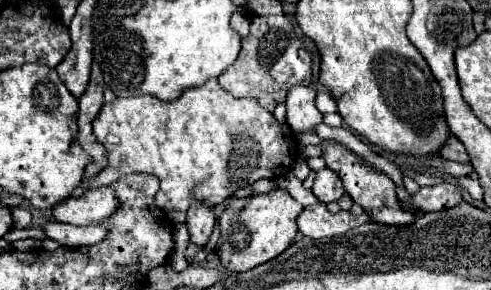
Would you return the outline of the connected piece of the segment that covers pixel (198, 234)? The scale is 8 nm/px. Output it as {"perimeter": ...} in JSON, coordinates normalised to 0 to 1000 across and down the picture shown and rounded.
{"perimeter":[[[391,703],[387,724],[379,731],[383,752],[379,752],[379,779],[383,779],[383,800],[387,800],[387,834],[399,841],[399,848],[415,848],[432,807],[432,786],[436,786],[436,738],[432,738],[432,717],[420,710],[420,703]]]}

